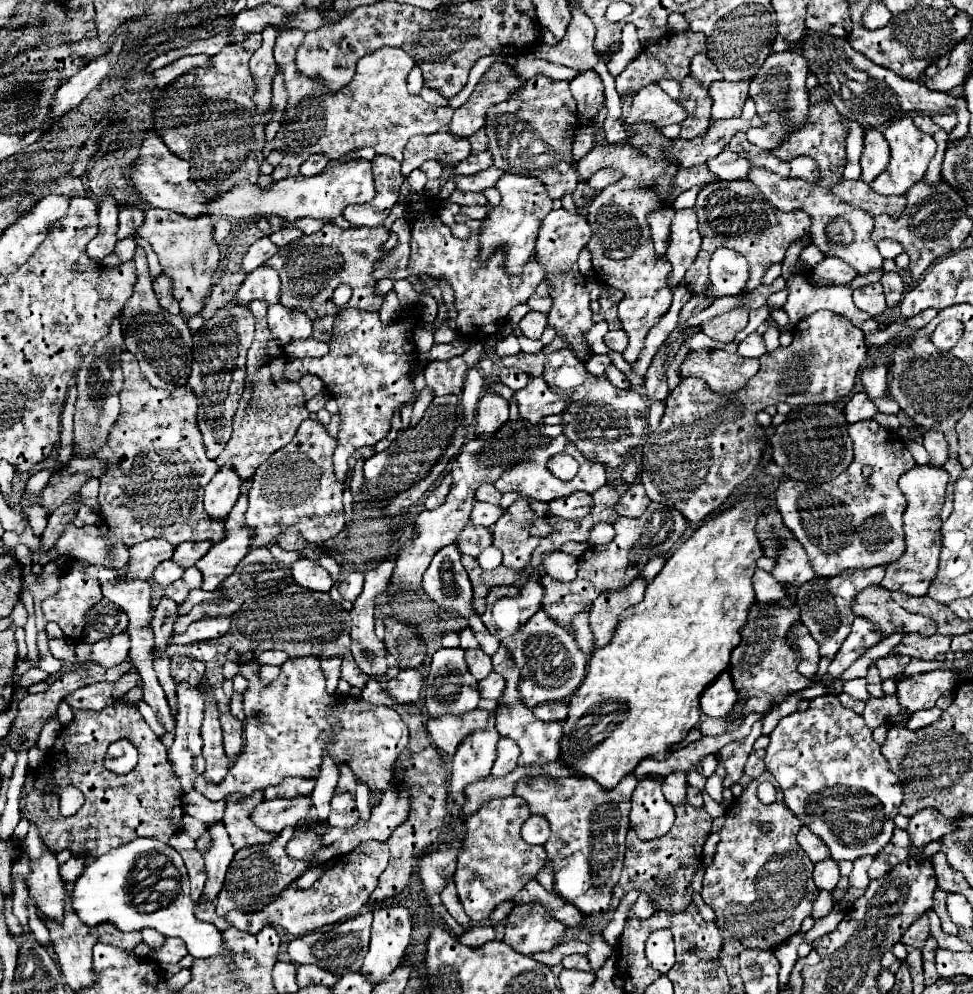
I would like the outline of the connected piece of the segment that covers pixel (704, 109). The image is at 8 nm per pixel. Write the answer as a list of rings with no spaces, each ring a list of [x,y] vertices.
[[[686,77],[682,81],[682,93],[678,97],[682,107],[688,111],[688,117],[680,123],[682,139],[694,139],[698,135],[706,135],[710,125],[710,95],[708,89],[700,87],[696,79]]]

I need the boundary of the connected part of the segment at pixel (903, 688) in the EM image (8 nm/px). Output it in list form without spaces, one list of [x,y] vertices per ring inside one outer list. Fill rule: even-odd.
[[[932,671],[898,681],[896,695],[902,707],[906,707],[906,715],[912,715],[914,711],[934,707],[938,697],[946,691],[952,691],[954,685],[956,685],[954,671]]]

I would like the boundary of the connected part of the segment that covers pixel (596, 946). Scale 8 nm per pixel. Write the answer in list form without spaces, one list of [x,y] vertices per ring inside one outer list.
[[[594,935],[590,939],[590,955],[588,955],[588,961],[590,961],[590,967],[592,967],[592,973],[598,973],[598,969],[604,965],[604,961],[610,957],[612,953],[612,945],[608,945],[602,935]]]

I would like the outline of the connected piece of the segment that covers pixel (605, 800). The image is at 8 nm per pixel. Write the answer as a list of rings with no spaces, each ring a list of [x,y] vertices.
[[[626,775],[614,789],[604,789],[600,787],[594,779],[590,777],[562,777],[562,779],[534,779],[534,781],[522,781],[518,787],[516,787],[516,795],[520,795],[528,807],[530,807],[530,813],[540,813],[544,815],[548,821],[550,821],[551,835],[544,848],[547,853],[547,862],[549,861],[554,871],[558,871],[562,865],[566,865],[566,861],[574,855],[574,853],[582,853],[594,873],[596,873],[596,879],[600,879],[600,883],[592,889],[588,889],[584,895],[576,897],[574,899],[574,907],[584,915],[584,917],[590,917],[590,919],[600,919],[608,907],[610,907],[610,901],[612,901],[612,889],[614,885],[618,883],[620,879],[620,873],[622,873],[622,859],[624,859],[624,837],[626,837],[626,831],[630,827],[630,821],[628,821],[628,813],[630,813],[630,795],[636,787],[638,779],[634,775]]]

